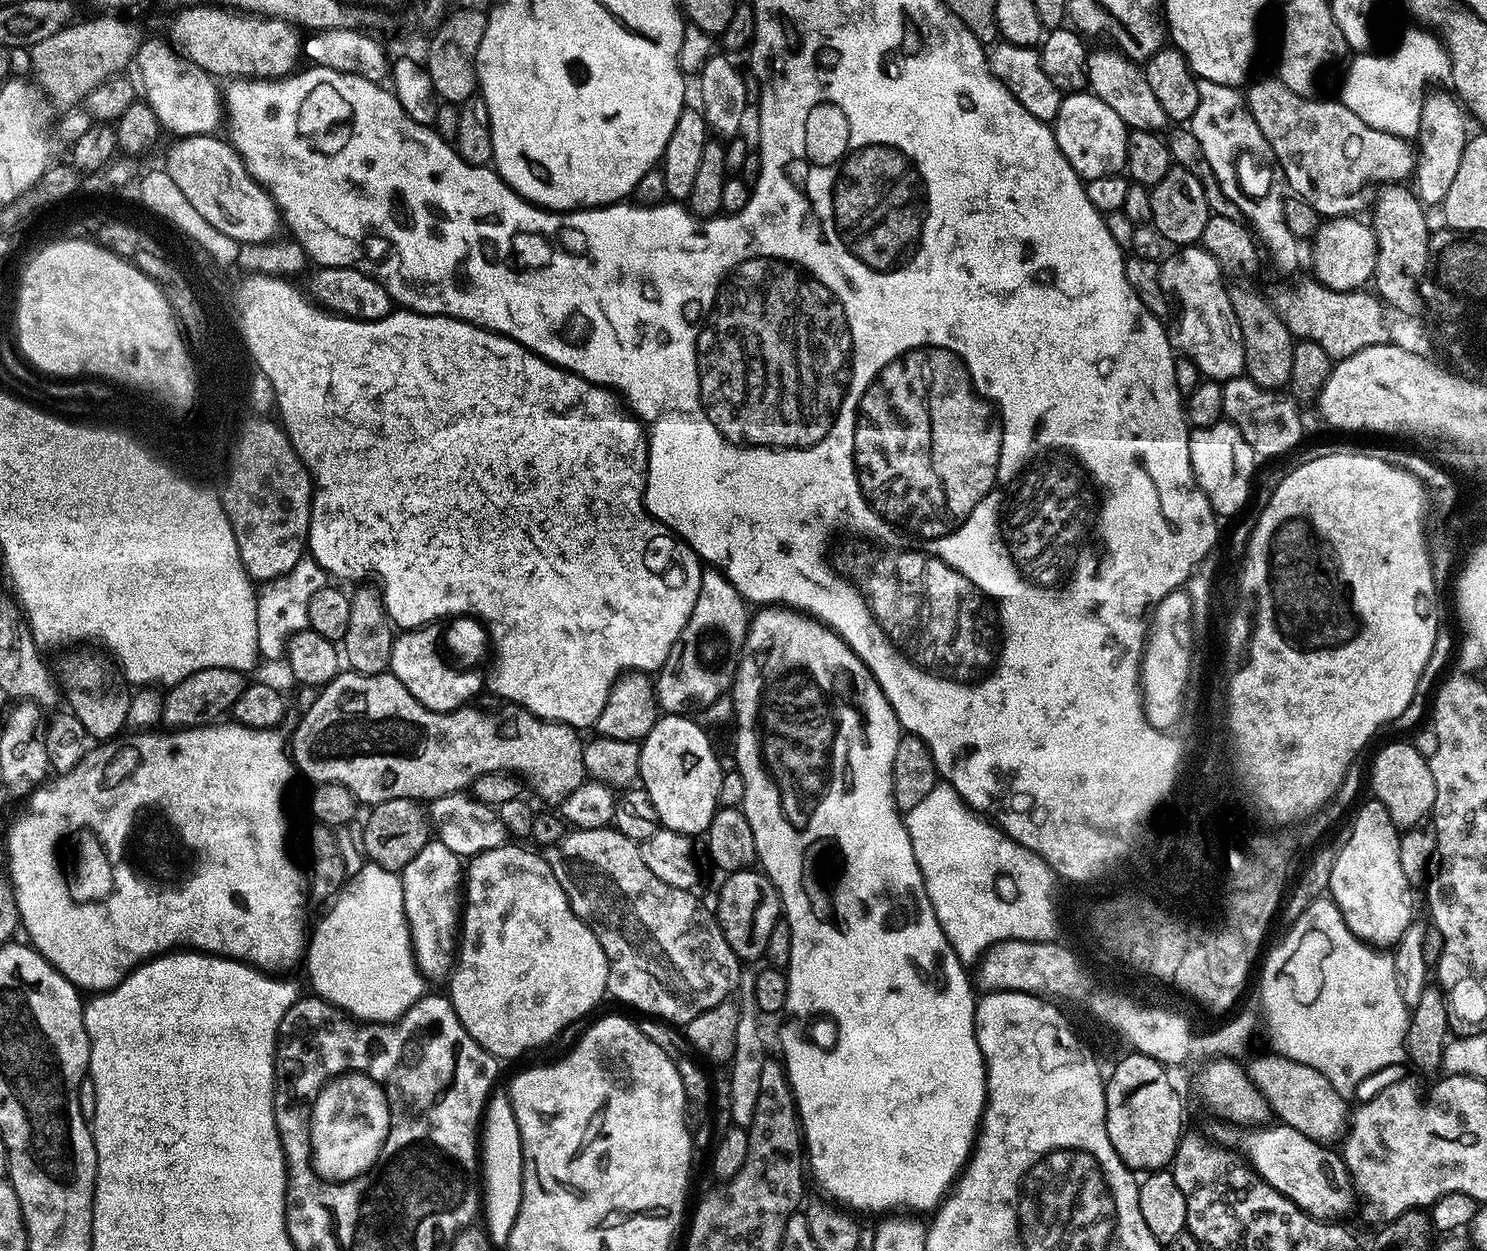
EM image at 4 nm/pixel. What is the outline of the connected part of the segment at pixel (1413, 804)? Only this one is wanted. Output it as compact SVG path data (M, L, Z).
M1415 743L1388 744L1372 760L1372 792L1375 799L1386 806L1390 818L1401 829L1421 823L1431 813L1436 791L1434 774L1430 774L1428 757L1418 754Z

